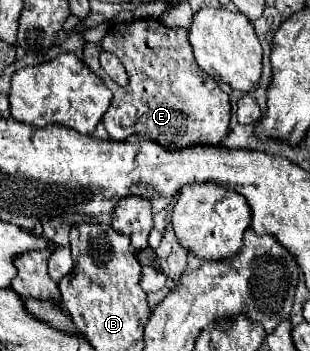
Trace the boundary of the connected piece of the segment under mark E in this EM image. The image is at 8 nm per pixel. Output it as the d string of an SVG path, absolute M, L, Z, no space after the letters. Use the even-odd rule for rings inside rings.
M139 19L129 23L115 23L107 35L101 39L101 43L85 43L83 47L83 63L89 65L113 91L113 103L109 111L103 117L103 125L111 139L127 139L127 135L149 135L155 143L161 143L169 149L181 149L181 147L195 147L195 145L219 145L227 133L229 133L229 119L231 119L231 105L229 95L221 91L219 83L211 77L207 77L195 63L187 31L185 29L171 29L155 19ZM109 51L119 57L119 61L125 65L125 71L129 75L129 87L119 87L111 77L101 69L99 65L99 53Z

